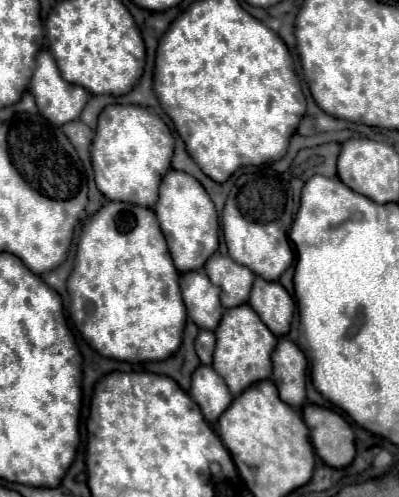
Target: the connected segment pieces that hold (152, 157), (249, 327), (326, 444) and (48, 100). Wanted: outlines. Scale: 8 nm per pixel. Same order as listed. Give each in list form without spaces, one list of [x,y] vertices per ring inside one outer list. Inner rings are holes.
[[[112,104],[106,106],[98,118],[98,128],[96,136],[92,142],[92,168],[94,168],[94,178],[98,190],[110,198],[110,200],[122,200],[122,202],[132,202],[138,206],[152,208],[158,200],[158,186],[164,174],[170,170],[170,160],[174,154],[174,138],[164,124],[164,120],[156,114],[150,114],[142,106],[122,106],[122,104]]]
[[[242,304],[238,308],[228,308],[216,328],[216,350],[214,350],[214,370],[226,380],[230,392],[238,396],[250,384],[266,380],[272,376],[272,352],[276,348],[278,338],[258,320],[258,314],[248,306]]]
[[[306,404],[302,408],[302,418],[312,430],[312,444],[316,454],[332,468],[348,466],[356,456],[354,432],[350,424],[328,408]]]
[[[42,50],[36,58],[30,92],[34,94],[42,116],[46,116],[46,120],[58,126],[78,120],[90,96],[82,86],[70,84],[62,78],[56,60],[48,50]]]

